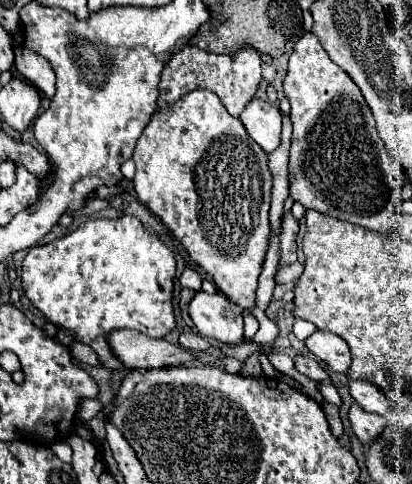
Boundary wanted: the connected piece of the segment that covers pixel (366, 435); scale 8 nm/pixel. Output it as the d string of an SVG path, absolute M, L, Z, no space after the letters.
M352 404L348 416L350 416L350 424L352 424L354 434L360 438L362 444L372 442L382 432L382 428L386 424L386 418L384 416L366 412L358 404Z

